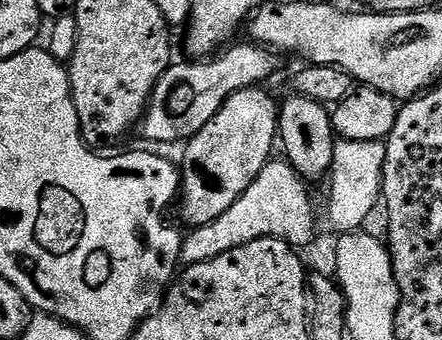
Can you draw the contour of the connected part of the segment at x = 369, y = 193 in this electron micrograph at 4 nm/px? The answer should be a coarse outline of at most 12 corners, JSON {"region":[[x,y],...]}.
{"region":[[382,141],[334,142],[329,219],[360,231],[378,210]]}

